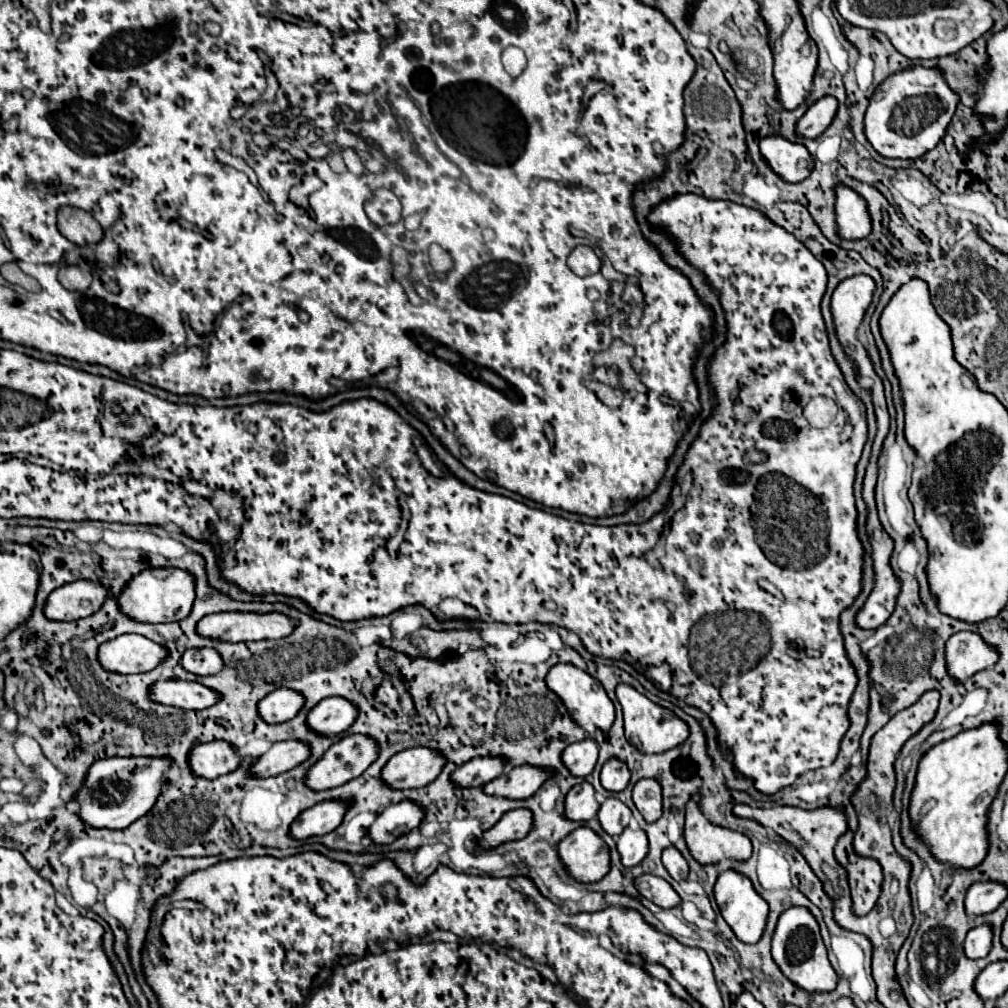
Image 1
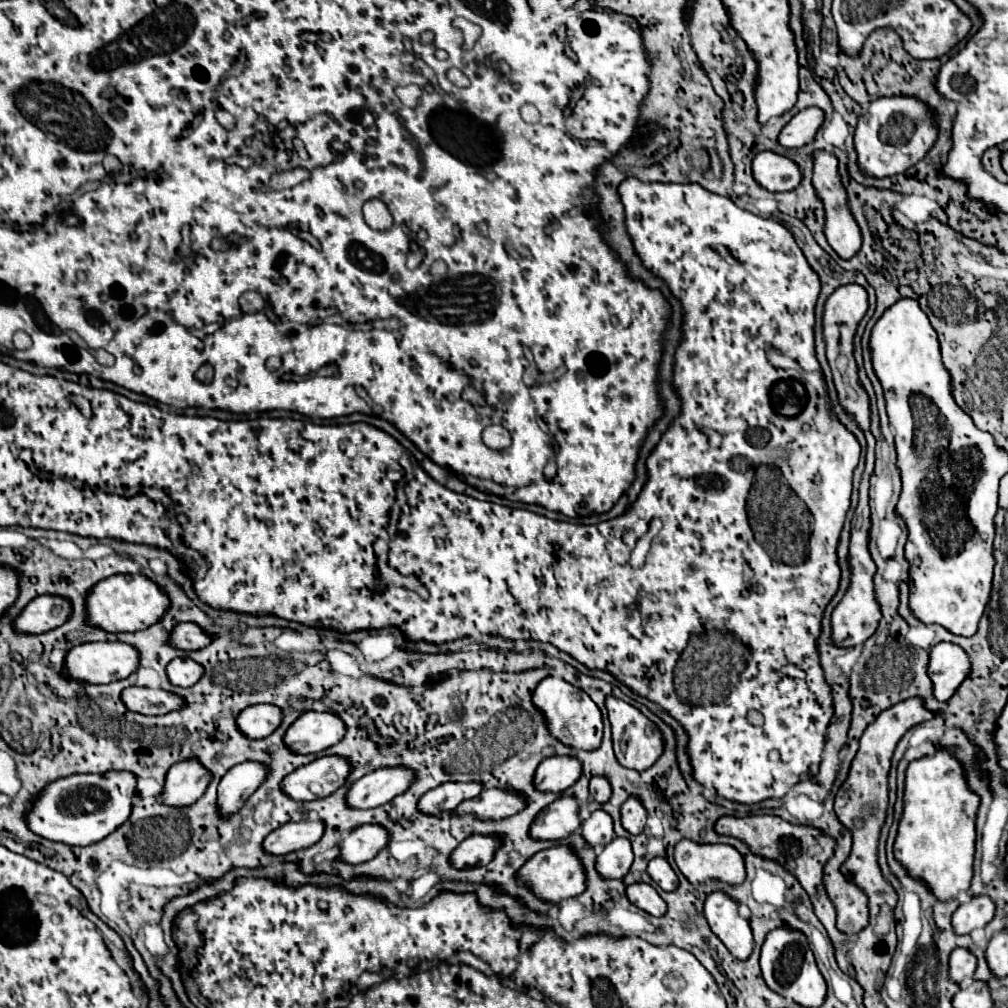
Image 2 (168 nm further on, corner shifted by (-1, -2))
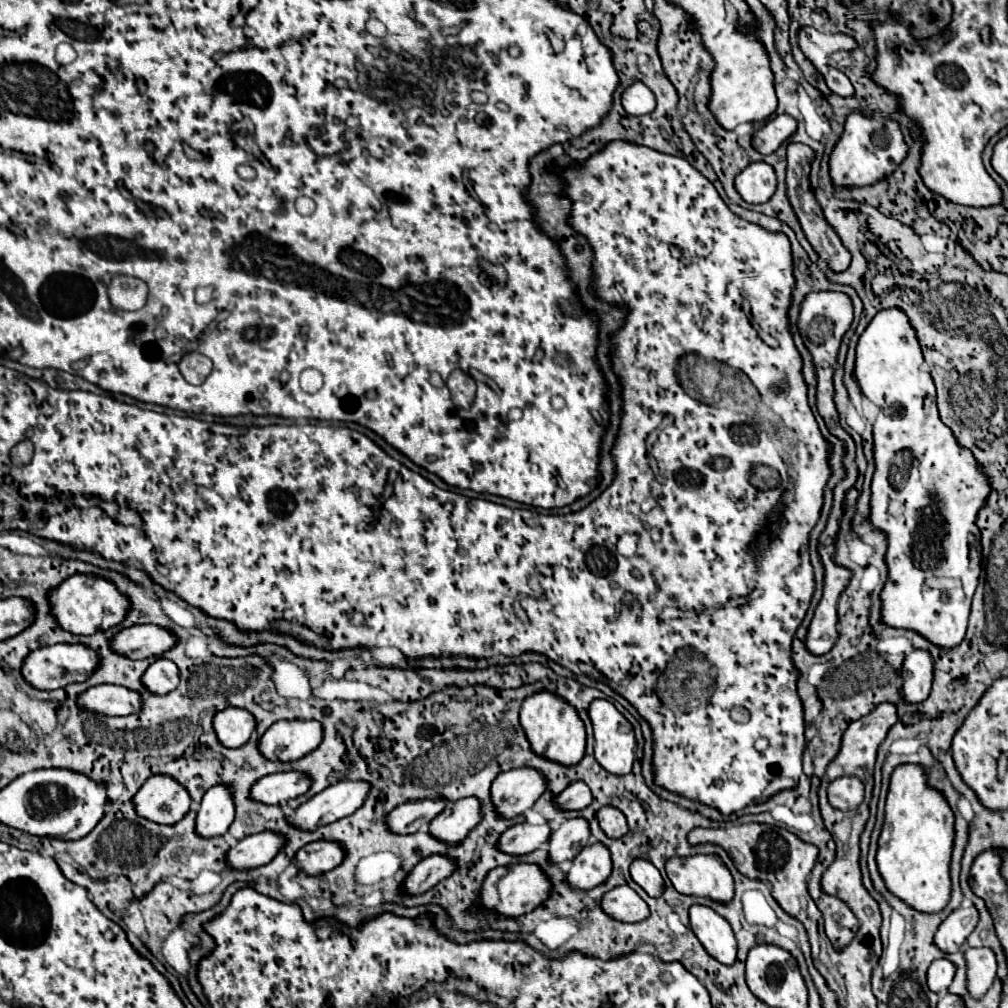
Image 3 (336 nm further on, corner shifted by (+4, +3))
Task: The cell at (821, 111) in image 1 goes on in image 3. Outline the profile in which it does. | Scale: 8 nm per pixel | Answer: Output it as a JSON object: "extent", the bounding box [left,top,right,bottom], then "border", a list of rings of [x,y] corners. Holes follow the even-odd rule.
{"extent":[753,114,797,154],"border":[[[783,114],[783,116],[777,116],[773,120],[769,120],[763,128],[755,130],[753,134],[753,148],[761,154],[773,154],[797,128],[797,120]]]}

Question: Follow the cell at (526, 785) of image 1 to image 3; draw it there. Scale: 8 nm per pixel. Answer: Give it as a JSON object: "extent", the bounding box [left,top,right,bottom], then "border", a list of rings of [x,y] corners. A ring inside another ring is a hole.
{"extent":[429,798,479,846],"border":[[[463,798],[453,804],[447,804],[445,810],[429,822],[429,834],[443,844],[457,846],[465,836],[479,824],[479,800]]]}

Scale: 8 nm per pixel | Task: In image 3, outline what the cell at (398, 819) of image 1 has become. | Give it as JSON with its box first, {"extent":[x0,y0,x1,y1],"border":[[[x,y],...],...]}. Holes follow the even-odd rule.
{"extent":[293,842,343,876],"border":[[[311,842],[303,846],[293,858],[293,866],[307,876],[321,876],[343,862],[343,848],[335,842]]]}

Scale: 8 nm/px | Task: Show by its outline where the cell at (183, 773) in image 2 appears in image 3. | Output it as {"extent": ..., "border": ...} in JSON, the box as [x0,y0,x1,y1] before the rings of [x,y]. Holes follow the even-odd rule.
{"extent":[133,776,191,824],"border":[[[151,776],[133,796],[137,816],[157,824],[177,824],[191,808],[187,790],[171,776]]]}

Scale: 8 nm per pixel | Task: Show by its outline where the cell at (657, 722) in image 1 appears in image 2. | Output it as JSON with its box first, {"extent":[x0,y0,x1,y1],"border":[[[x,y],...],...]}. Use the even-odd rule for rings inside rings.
{"extent":[606,695,664,771],"border":[[[614,695],[606,697],[606,707],[608,707],[608,719],[612,723],[612,739],[614,739],[614,753],[618,757],[618,761],[628,767],[628,769],[636,769],[636,771],[644,771],[648,767],[652,767],[658,757],[664,753],[664,737],[660,733],[660,729],[646,717],[642,715],[634,705],[616,699]],[[626,739],[626,751],[620,749],[620,741]]]}

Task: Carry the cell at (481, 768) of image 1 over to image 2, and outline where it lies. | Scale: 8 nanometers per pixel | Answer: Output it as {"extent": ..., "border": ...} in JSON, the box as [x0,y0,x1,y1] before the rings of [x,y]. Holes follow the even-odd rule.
{"extent":[418,781,482,813],"border":[[[448,781],[446,785],[440,785],[432,791],[428,791],[420,803],[418,809],[424,813],[442,813],[442,811],[452,811],[454,807],[458,807],[464,799],[472,799],[478,797],[478,793],[482,791],[482,785],[478,785],[478,781]]]}

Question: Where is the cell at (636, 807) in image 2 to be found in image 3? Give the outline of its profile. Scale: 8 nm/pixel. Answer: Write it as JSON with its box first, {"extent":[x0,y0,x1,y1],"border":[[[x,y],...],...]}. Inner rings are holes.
{"extent":[597,806,627,838],"border":[[[605,806],[597,812],[599,818],[599,826],[601,830],[609,836],[609,838],[621,838],[627,834],[627,820],[623,816],[623,812],[619,812],[613,806]]]}

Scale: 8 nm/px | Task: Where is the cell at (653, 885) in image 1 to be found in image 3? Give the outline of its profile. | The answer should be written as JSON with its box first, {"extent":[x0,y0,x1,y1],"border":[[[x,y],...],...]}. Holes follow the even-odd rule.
{"extent":[601,884,649,922],"border":[[[627,884],[609,890],[601,898],[601,910],[607,916],[613,916],[613,920],[621,922],[641,922],[649,916],[647,904]]]}

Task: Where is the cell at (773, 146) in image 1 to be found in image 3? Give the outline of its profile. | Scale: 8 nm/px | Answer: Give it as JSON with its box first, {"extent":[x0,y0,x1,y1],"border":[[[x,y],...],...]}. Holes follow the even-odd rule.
{"extent":[735,162,777,204],"border":[[[765,162],[749,164],[735,178],[735,190],[749,204],[763,204],[763,202],[767,202],[773,196],[775,188],[777,188],[775,172]]]}

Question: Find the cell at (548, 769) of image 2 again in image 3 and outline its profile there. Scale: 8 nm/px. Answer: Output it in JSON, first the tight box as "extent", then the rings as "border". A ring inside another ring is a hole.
{"extent":[491,768,545,820],"border":[[[517,768],[501,772],[491,784],[491,800],[497,816],[513,820],[533,806],[545,792],[545,778],[533,768]]]}

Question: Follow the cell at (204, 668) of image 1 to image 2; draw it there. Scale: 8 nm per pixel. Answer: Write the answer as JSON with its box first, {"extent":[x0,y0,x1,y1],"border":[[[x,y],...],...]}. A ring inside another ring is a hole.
{"extent":[166,657,202,687],"border":[[[176,657],[174,661],[170,661],[166,673],[174,685],[192,687],[202,677],[202,665],[196,661],[190,661],[190,657]]]}

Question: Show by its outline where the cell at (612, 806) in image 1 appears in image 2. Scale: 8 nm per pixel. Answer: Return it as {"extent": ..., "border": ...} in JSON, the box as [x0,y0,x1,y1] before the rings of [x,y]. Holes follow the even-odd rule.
{"extent":[582,809,614,847],"border":[[[604,809],[594,811],[582,827],[582,835],[592,847],[604,847],[614,839],[614,821]]]}

